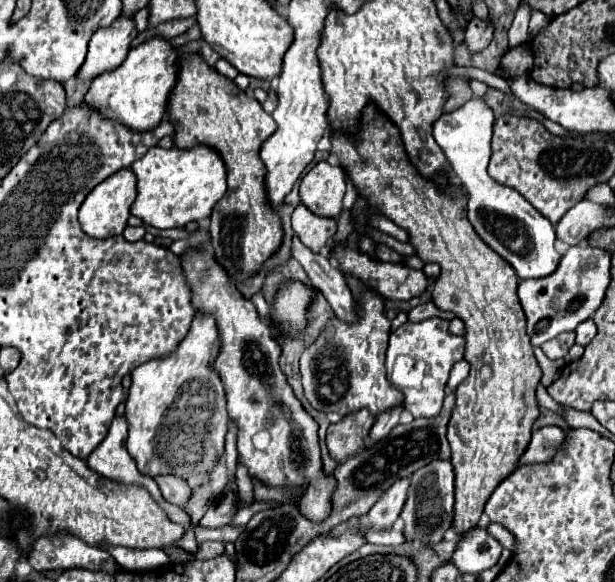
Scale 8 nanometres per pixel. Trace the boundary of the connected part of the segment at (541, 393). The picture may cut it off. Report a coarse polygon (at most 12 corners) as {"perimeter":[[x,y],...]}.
{"perimeter":[[540,383],[536,398],[540,407],[563,415],[563,408]]}

